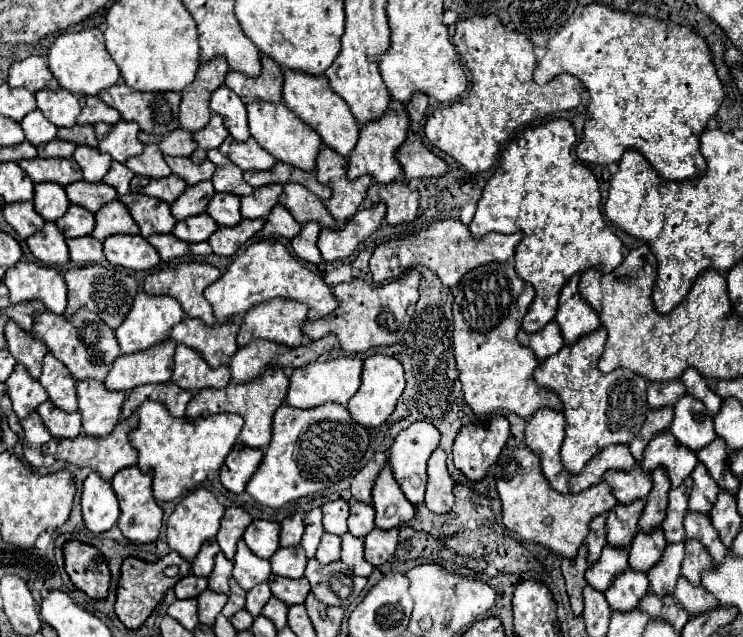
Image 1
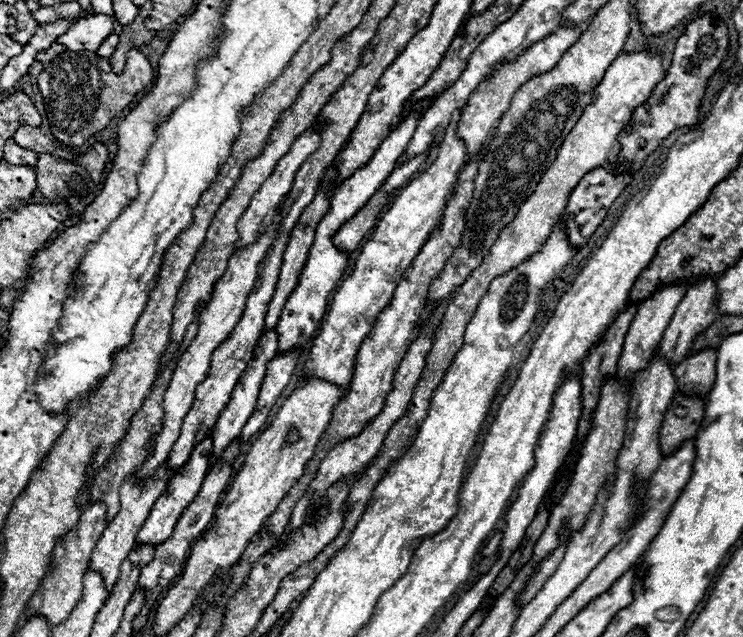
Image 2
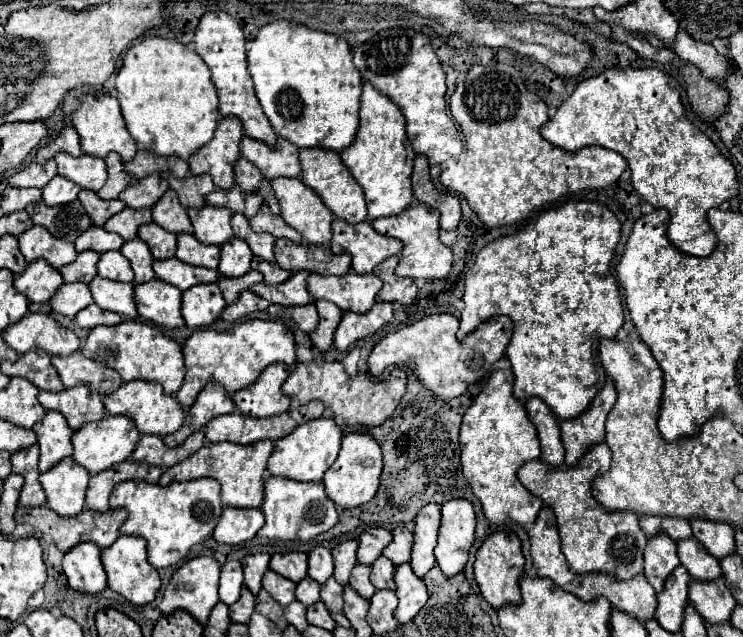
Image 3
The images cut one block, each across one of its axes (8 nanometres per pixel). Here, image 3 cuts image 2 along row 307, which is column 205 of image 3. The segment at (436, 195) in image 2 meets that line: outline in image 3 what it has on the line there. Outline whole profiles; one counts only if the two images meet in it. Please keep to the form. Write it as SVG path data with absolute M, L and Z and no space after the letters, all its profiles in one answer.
M244 320L234 326L234 332L218 332L212 328L198 330L186 340L182 352L186 364L186 378L176 394L176 400L184 410L194 404L196 396L208 382L216 382L224 386L228 394L234 394L236 390L244 390L254 384L266 366L276 362L292 366L296 360L294 338L286 330L282 320Z

